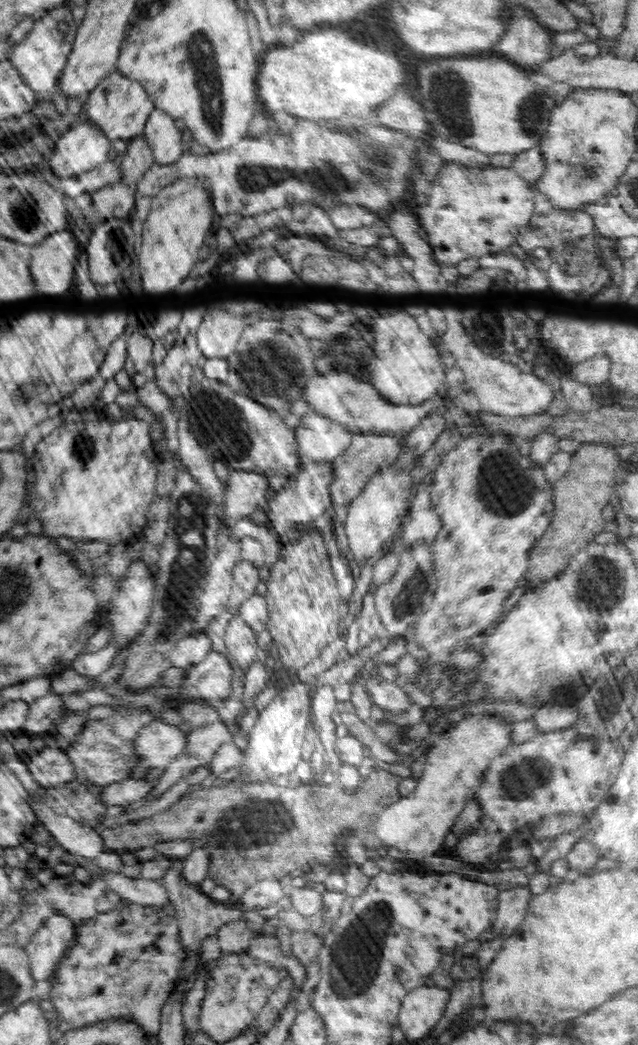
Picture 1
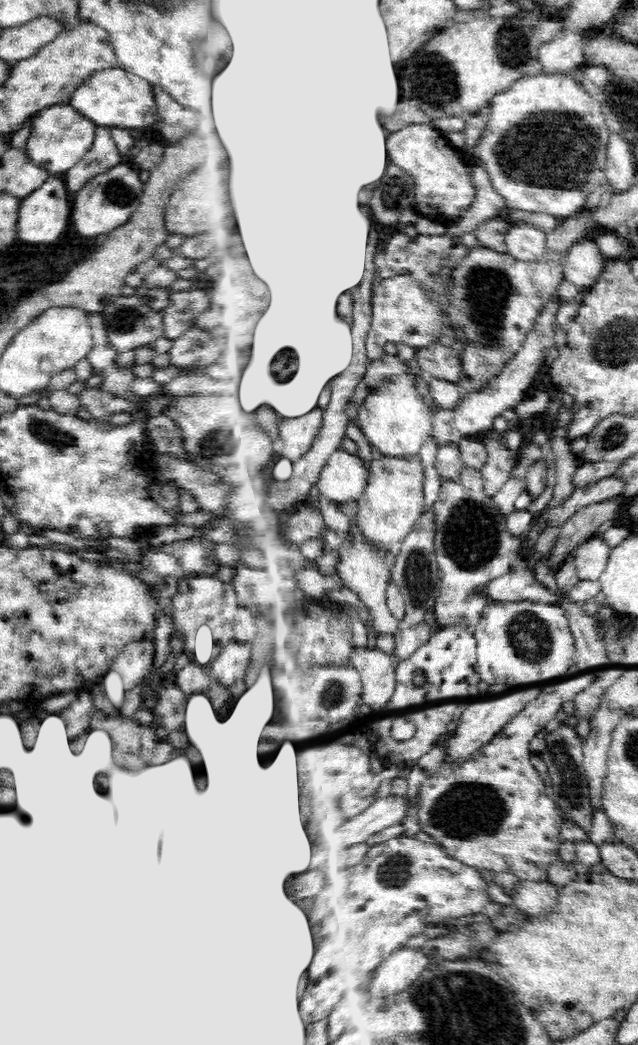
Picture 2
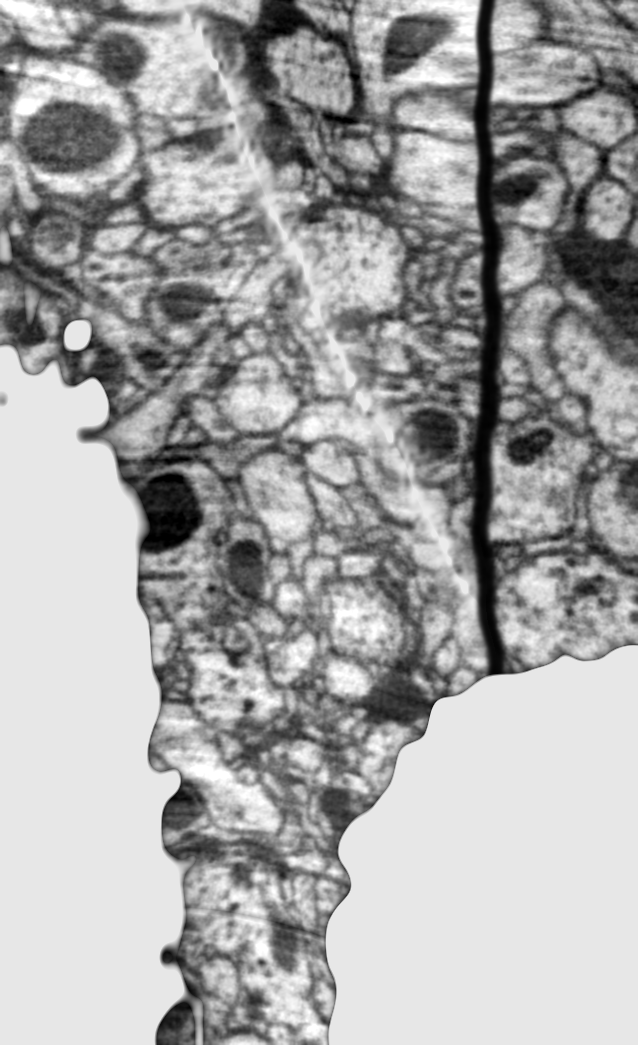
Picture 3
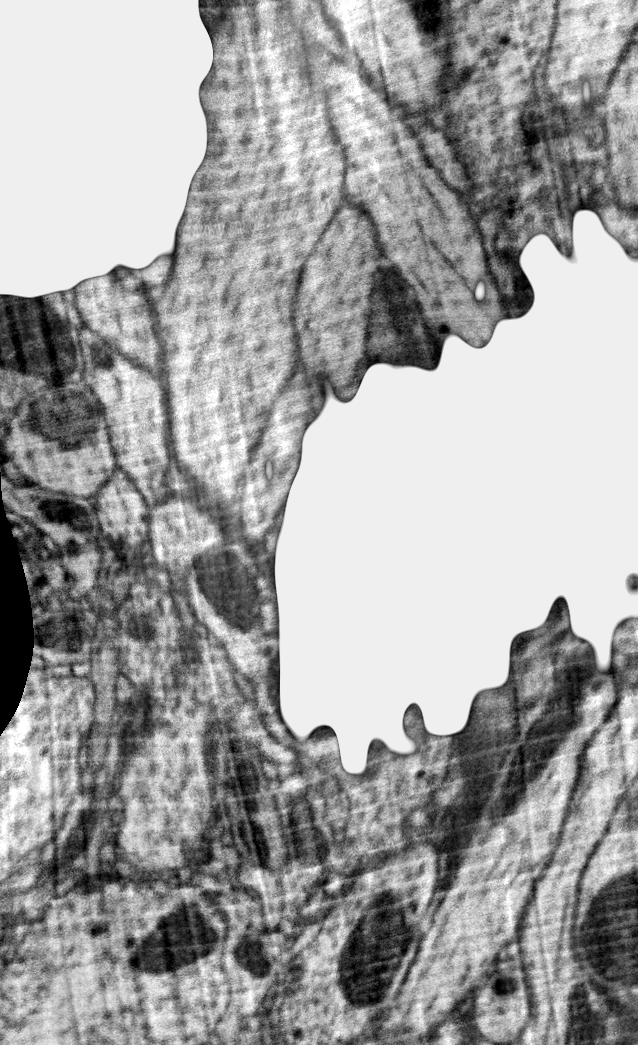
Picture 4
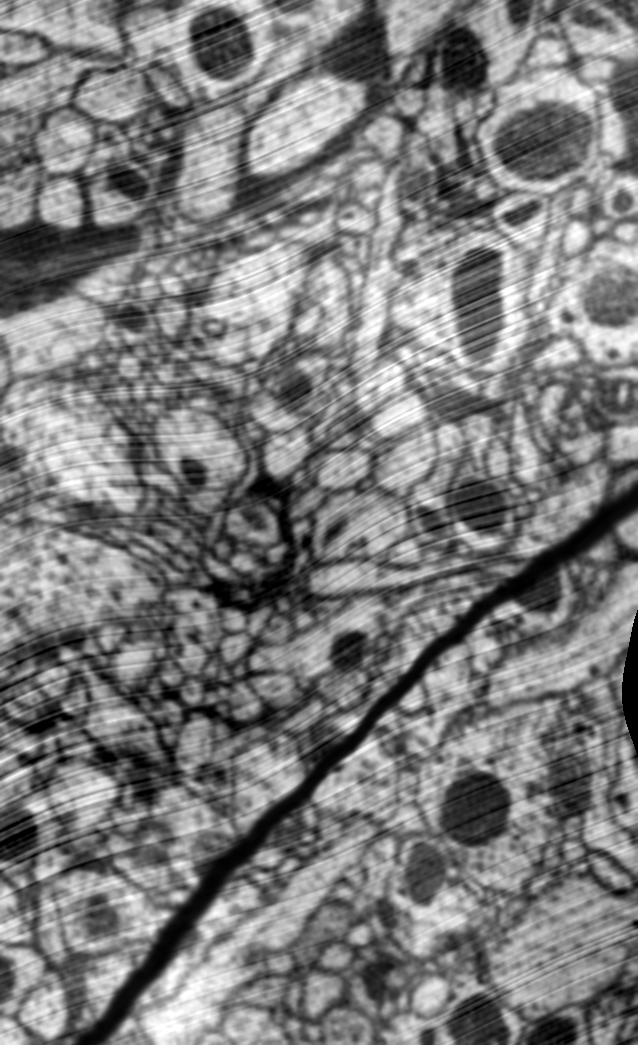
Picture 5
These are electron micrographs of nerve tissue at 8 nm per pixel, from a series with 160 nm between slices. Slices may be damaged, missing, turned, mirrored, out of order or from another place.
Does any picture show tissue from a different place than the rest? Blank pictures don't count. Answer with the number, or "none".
4

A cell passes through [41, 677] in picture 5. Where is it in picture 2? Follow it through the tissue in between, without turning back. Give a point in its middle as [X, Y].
[73, 720]

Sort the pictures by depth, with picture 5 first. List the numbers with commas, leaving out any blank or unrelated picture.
5, 2, 3, 1

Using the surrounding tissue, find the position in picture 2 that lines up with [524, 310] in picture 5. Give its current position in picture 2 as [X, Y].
[536, 342]

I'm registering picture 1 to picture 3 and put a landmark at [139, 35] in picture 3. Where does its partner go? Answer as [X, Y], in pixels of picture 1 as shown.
[523, 68]

